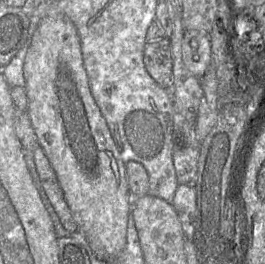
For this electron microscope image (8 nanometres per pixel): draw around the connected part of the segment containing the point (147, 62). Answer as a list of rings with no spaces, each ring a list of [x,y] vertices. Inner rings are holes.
[[[168,37],[146,42],[143,61],[147,72],[158,85],[165,89],[172,88],[172,54]]]

